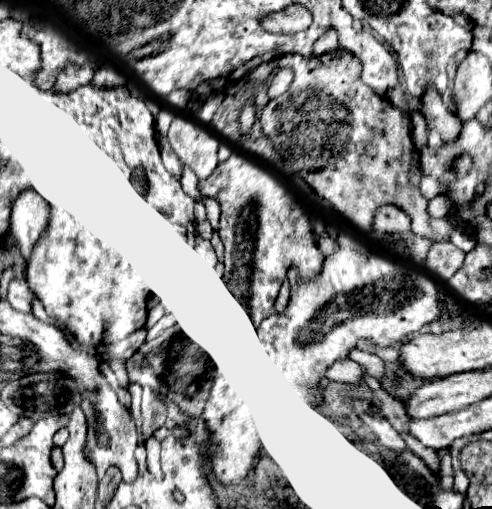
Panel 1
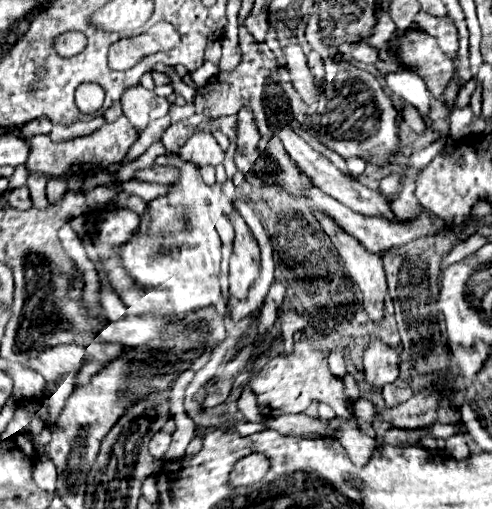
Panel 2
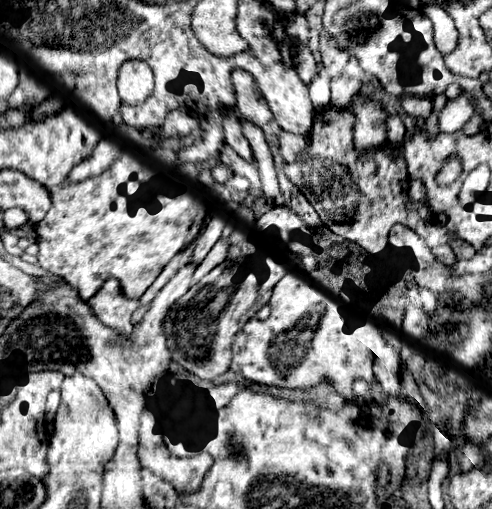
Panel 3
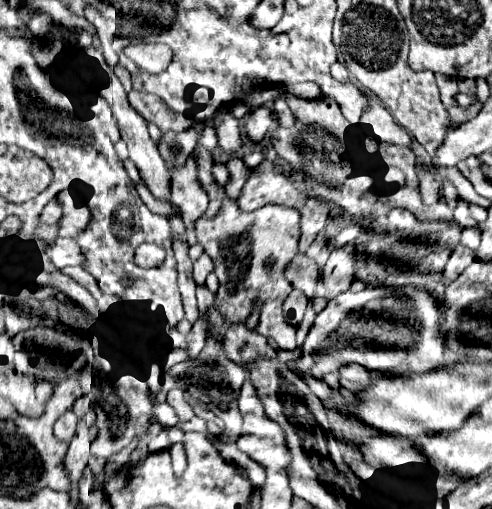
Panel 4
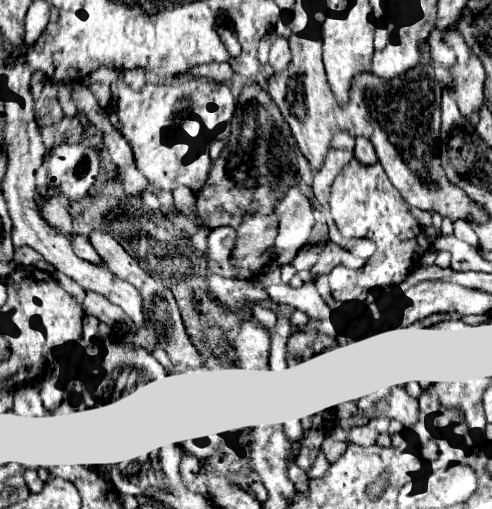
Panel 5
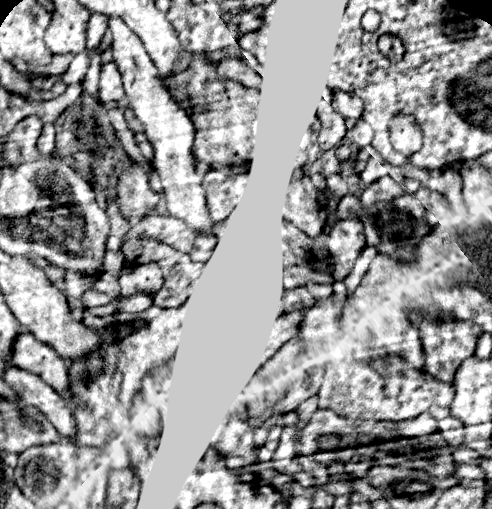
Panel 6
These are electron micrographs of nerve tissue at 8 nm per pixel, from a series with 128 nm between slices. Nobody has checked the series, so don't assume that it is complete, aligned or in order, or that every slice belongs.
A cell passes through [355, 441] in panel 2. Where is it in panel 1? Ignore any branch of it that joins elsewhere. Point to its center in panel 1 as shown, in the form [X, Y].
[384, 300]

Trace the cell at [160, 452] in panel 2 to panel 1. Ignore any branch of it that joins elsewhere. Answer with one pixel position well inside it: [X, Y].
[154, 413]

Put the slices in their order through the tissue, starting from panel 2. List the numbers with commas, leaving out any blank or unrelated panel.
2, 5, 3, 1, 4, 6

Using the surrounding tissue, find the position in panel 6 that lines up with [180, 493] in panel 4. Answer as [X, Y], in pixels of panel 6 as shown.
[205, 490]

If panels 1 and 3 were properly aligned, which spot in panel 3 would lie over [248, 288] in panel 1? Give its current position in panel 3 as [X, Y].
[227, 298]

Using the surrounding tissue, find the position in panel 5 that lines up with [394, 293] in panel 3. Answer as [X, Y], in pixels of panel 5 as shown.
[87, 220]

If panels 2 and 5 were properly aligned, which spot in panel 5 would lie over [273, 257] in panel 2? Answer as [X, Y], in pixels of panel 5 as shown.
[208, 249]

